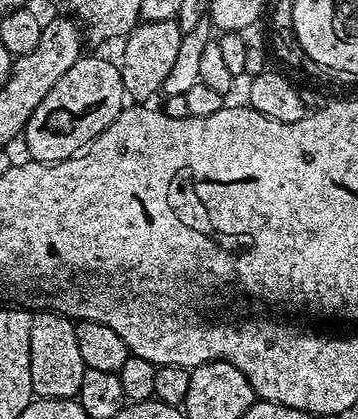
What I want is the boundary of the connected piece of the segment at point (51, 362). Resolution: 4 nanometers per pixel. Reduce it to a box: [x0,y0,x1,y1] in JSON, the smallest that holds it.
[30,309,86,399]

